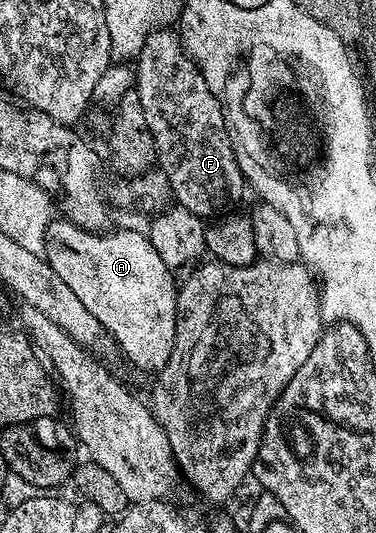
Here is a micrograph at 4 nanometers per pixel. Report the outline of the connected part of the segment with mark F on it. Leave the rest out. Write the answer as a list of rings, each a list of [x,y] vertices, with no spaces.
[[[166,28],[151,33],[149,39],[145,39],[145,47],[141,47],[135,67],[133,89],[141,99],[145,119],[149,122],[149,131],[153,131],[153,143],[159,152],[157,165],[165,171],[169,179],[174,200],[182,208],[204,219],[214,218],[220,211],[234,206],[231,204],[242,195],[243,187],[245,188],[245,178],[235,158],[227,118],[224,117],[221,103],[215,98],[209,83],[205,83],[199,66],[184,49],[178,32]]]

